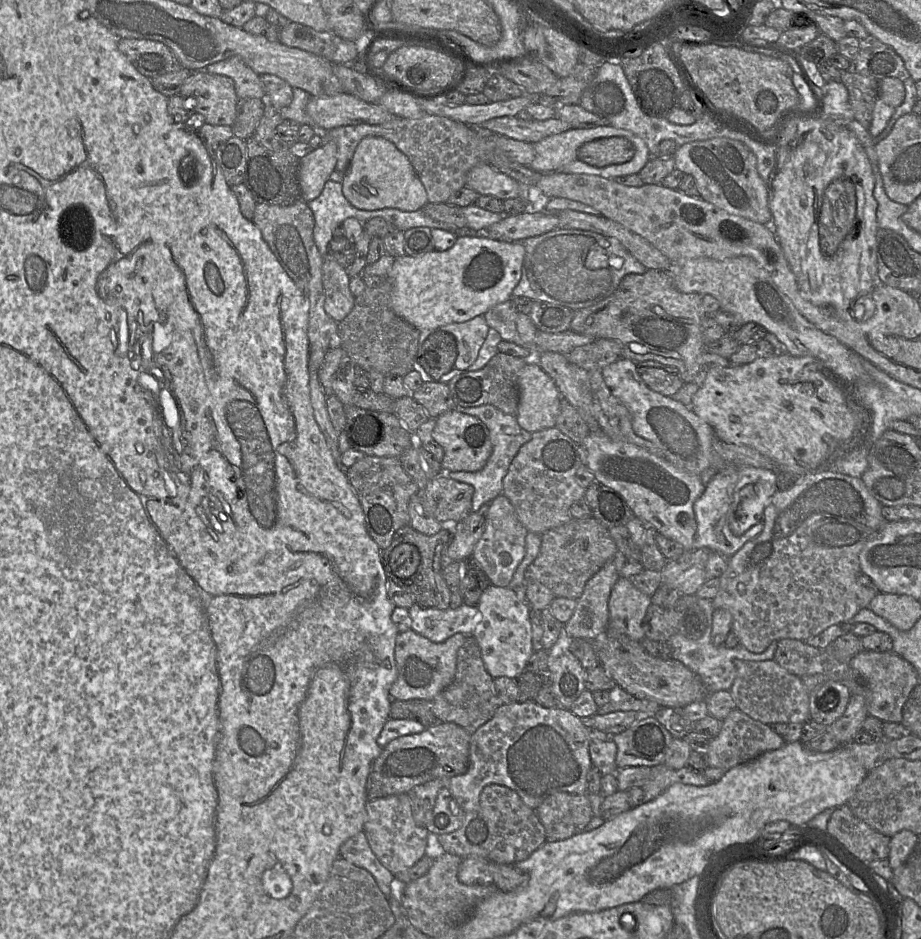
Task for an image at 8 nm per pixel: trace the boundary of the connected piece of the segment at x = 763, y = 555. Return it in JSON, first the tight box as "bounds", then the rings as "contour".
{"bounds":[712,471,888,654],"contour":[[[821,471],[806,474],[800,482],[796,483],[792,488],[777,491],[764,509],[762,519],[763,530],[757,537],[746,542],[742,548],[728,559],[727,568],[719,577],[719,591],[712,599],[714,610],[717,608],[724,608],[731,613],[731,631],[735,633],[739,639],[739,643],[750,652],[758,654],[764,652],[774,640],[795,639],[806,641],[808,638],[817,636],[832,625],[842,622],[851,622],[852,618],[860,610],[856,601],[856,577],[861,573],[859,554],[867,541],[888,522],[882,515],[882,507],[882,504],[870,494],[861,478],[834,471]]]}

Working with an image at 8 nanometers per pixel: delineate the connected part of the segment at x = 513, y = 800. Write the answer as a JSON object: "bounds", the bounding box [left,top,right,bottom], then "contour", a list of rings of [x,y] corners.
{"bounds":[438,784,547,865],"contour":[[[495,784],[484,787],[480,794],[479,808],[466,813],[463,824],[458,830],[438,835],[438,840],[445,852],[459,856],[462,859],[477,856],[501,865],[515,865],[527,859],[547,841],[544,827],[536,811],[526,806],[515,791]]]}

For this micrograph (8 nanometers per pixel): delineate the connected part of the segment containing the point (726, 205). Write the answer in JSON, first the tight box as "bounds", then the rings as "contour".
{"bounds":[673,137,772,224],"contour":[[[715,137],[678,146],[673,154],[675,168],[693,176],[705,201],[730,214],[766,224],[772,221],[769,205],[769,186],[757,169],[757,158],[741,141]]]}

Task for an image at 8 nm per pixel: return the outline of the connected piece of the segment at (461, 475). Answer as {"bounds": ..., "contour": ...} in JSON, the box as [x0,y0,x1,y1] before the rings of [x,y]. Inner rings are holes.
{"bounds":[445,404,532,512],"contour":[[[486,404],[478,407],[464,407],[456,409],[459,412],[463,412],[464,414],[480,419],[487,426],[492,442],[492,453],[486,465],[481,470],[476,472],[445,472],[449,478],[473,486],[474,494],[471,510],[472,512],[477,512],[485,503],[491,502],[494,498],[503,493],[503,479],[508,472],[509,466],[521,446],[530,441],[532,433],[520,427],[516,416],[505,414],[493,405]]]}

